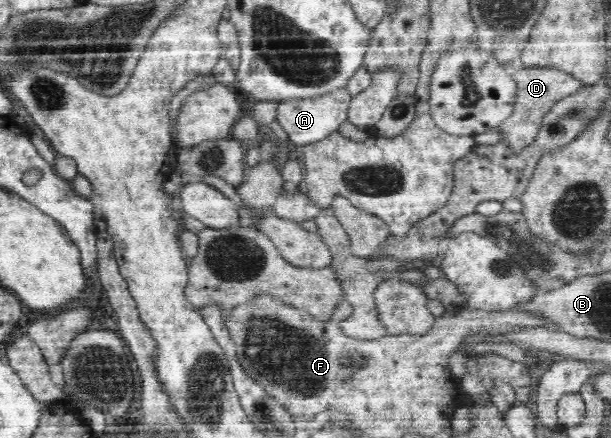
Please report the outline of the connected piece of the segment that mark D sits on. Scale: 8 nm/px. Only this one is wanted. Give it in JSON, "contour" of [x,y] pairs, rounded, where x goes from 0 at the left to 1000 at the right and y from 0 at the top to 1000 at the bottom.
{"contour":[[[845,148],[840,153],[838,171],[838,183],[845,192],[843,253],[812,292],[820,295],[820,304],[823,304],[823,315],[817,320],[818,329],[827,329],[835,352],[849,352],[856,338],[861,338],[879,315],[889,272],[895,265],[895,256],[915,233],[915,226],[941,215],[944,205],[957,199],[959,192],[920,160],[895,153],[854,153]]]}

